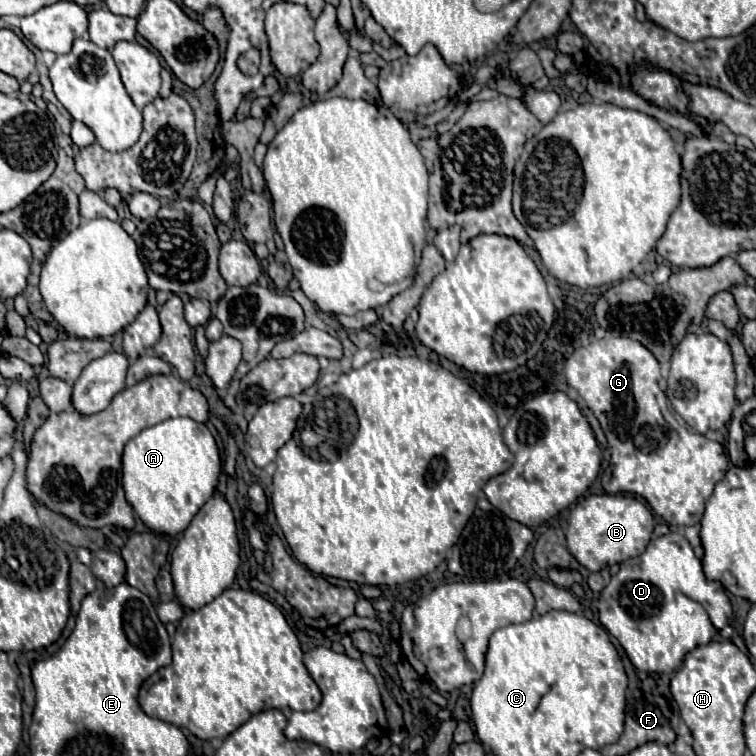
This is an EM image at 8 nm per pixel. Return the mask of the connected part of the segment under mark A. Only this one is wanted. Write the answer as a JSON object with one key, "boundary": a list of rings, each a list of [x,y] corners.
{"boundary":[[[169,418],[145,428],[125,444],[123,490],[129,506],[153,532],[181,534],[199,508],[213,496],[221,474],[221,456],[209,428],[191,418]]]}

